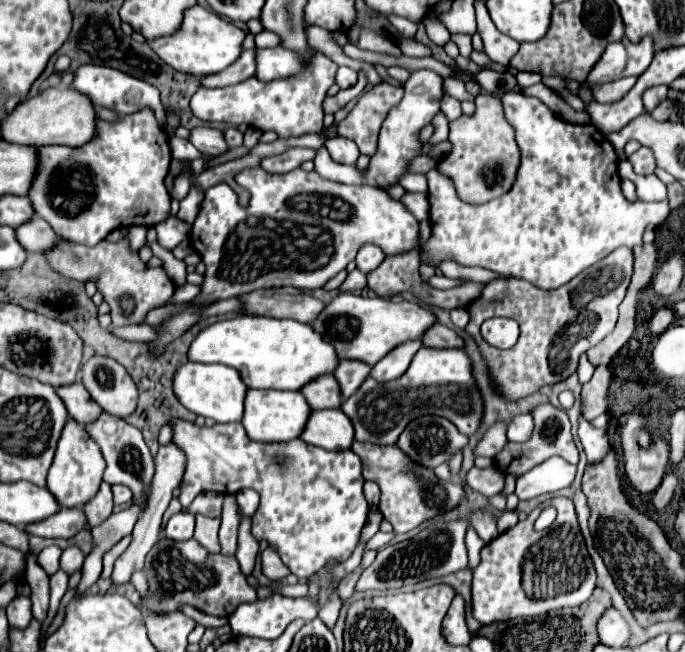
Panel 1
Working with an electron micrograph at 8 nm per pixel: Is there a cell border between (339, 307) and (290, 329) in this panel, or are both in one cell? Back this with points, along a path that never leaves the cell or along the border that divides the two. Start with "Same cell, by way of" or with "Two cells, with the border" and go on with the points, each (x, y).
Two cells, with the border (312, 325), (316, 332), (322, 334), (326, 340), (329, 340), (334, 345), (341, 359)

